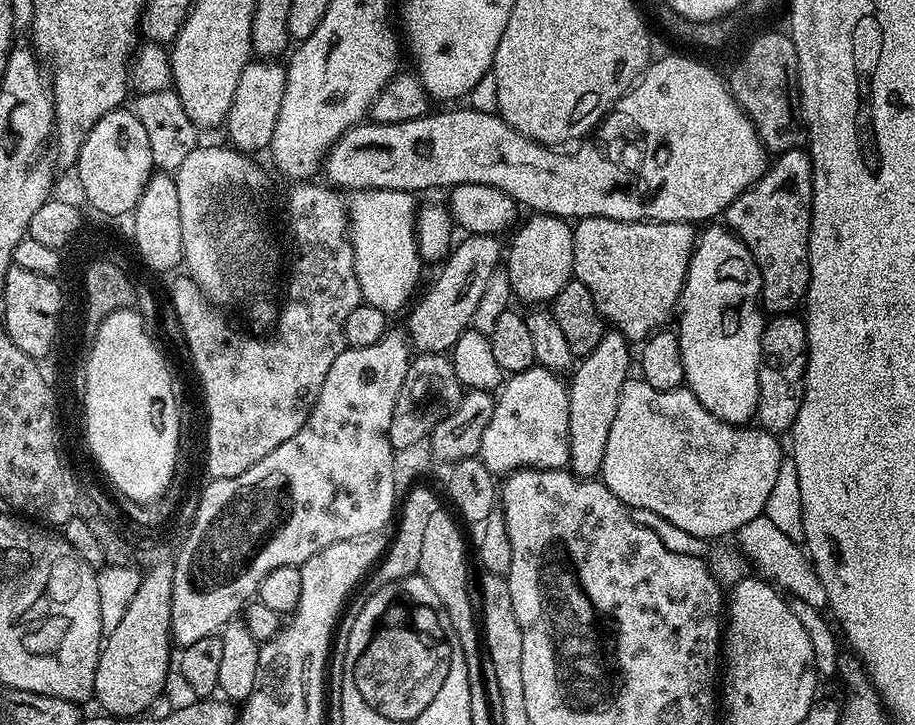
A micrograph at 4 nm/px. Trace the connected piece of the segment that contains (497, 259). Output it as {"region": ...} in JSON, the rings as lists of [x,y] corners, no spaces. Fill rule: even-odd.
{"region":[[[500,236],[463,237],[464,241],[457,243],[449,251],[446,259],[439,265],[440,273],[436,281],[424,292],[424,297],[413,308],[408,318],[407,335],[410,344],[417,353],[438,352],[451,353],[452,347],[458,342],[463,332],[469,331],[474,310],[478,309],[478,302],[489,285],[490,276],[502,264],[502,242]]]}

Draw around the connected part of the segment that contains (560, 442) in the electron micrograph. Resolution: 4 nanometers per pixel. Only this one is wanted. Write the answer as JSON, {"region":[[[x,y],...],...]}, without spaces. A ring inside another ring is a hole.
{"region":[[[539,366],[513,372],[496,396],[494,414],[486,434],[482,434],[478,458],[494,474],[516,472],[520,468],[563,469],[568,462],[569,426],[568,385],[557,373]]]}

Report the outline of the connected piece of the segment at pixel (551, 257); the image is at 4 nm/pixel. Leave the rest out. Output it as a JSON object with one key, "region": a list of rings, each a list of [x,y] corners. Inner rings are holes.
{"region":[[[532,214],[529,217],[524,225],[521,223],[511,233],[512,245],[506,248],[506,269],[509,286],[517,301],[532,304],[528,306],[544,306],[558,294],[558,290],[562,290],[562,286],[574,279],[573,225],[562,216]]]}

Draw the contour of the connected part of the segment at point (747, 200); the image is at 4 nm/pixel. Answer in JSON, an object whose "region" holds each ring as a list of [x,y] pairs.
{"region":[[[803,147],[788,148],[769,163],[768,171],[722,213],[722,220],[750,250],[760,271],[760,298],[772,314],[792,314],[801,307],[810,282],[810,226],[812,225],[812,159]]]}

